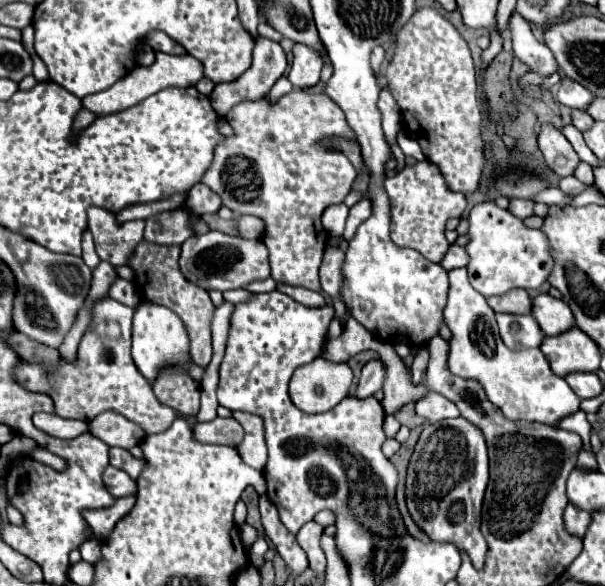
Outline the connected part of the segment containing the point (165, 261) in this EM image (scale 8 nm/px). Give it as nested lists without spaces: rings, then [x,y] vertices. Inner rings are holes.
[[[142,239],[134,253],[128,259],[128,267],[134,271],[134,283],[140,291],[140,297],[144,303],[156,303],[172,309],[188,329],[190,337],[190,357],[196,361],[196,365],[208,365],[212,357],[212,337],[210,337],[210,319],[214,313],[214,305],[208,297],[206,289],[200,289],[198,285],[192,285],[184,281],[184,275],[180,273],[180,245],[158,245],[152,241]]]

